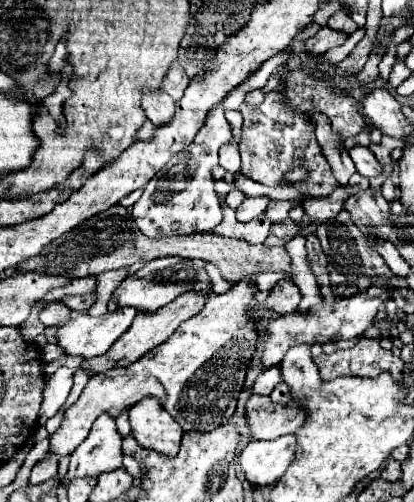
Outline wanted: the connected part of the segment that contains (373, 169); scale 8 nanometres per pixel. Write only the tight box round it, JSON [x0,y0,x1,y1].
[348,145,382,177]

